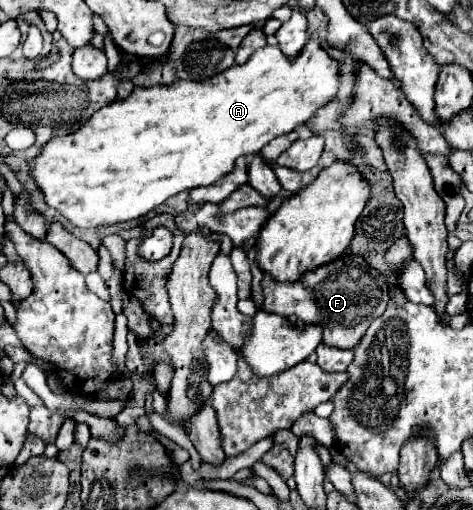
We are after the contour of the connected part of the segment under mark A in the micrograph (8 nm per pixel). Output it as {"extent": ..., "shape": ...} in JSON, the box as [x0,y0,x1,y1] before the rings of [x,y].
{"extent":[31,38,339,228],"shape":[[[309,38],[309,42],[303,46],[301,54],[297,54],[293,60],[287,58],[279,46],[265,46],[259,48],[245,64],[235,64],[231,68],[227,68],[225,72],[219,72],[217,76],[203,80],[203,82],[193,82],[193,80],[177,80],[171,86],[151,86],[151,88],[135,88],[125,100],[115,100],[115,104],[103,106],[97,114],[93,114],[85,126],[81,126],[77,132],[69,134],[69,136],[61,136],[61,138],[53,138],[49,140],[49,144],[45,144],[43,154],[39,154],[35,158],[35,164],[31,168],[31,174],[37,182],[37,186],[45,192],[45,202],[57,210],[61,210],[75,226],[81,228],[89,228],[89,226],[97,226],[97,224],[119,224],[119,222],[127,222],[127,220],[135,220],[147,212],[151,212],[153,208],[161,206],[169,196],[183,192],[183,190],[191,190],[191,188],[199,188],[199,186],[207,186],[217,182],[221,176],[225,176],[225,172],[233,170],[233,164],[239,156],[247,156],[247,154],[259,154],[261,148],[265,144],[269,144],[273,138],[289,134],[295,126],[307,122],[309,118],[315,116],[315,112],[323,106],[327,106],[331,100],[335,100],[337,90],[339,90],[339,60],[331,58],[327,54],[325,48],[319,46],[319,38]]]}

